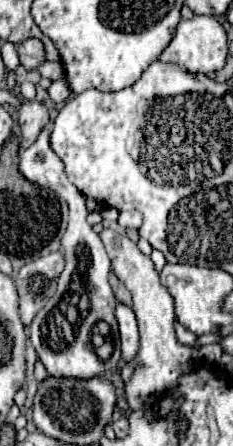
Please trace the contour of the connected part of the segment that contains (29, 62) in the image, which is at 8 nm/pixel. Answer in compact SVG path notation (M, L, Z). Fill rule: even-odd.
M30 38L30 40L24 40L22 44L16 44L18 46L18 58L20 58L20 64L26 68L26 70L36 70L40 62L44 62L44 46L40 40L36 38Z

